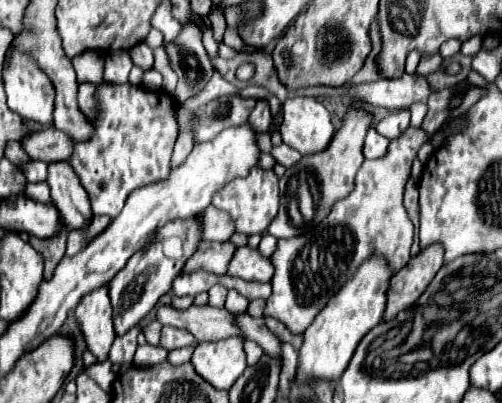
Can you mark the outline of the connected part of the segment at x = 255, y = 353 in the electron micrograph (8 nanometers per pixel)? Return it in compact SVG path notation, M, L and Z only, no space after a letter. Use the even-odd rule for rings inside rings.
M252 340L244 342L244 350L246 350L248 364L256 364L256 360L262 356L262 348L258 344L252 344Z

